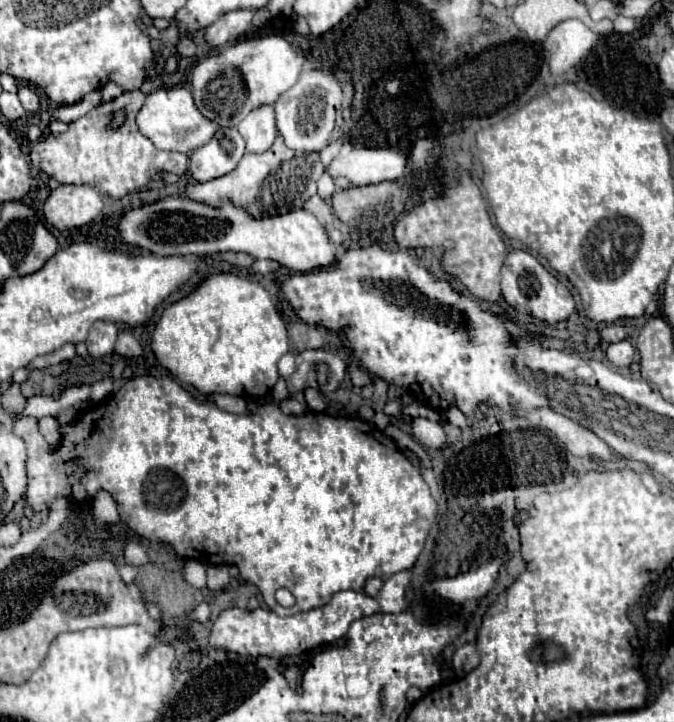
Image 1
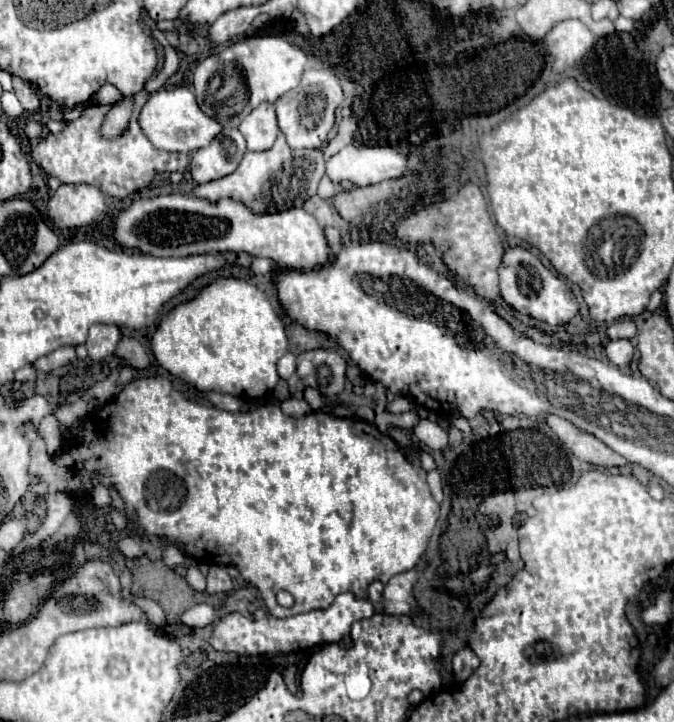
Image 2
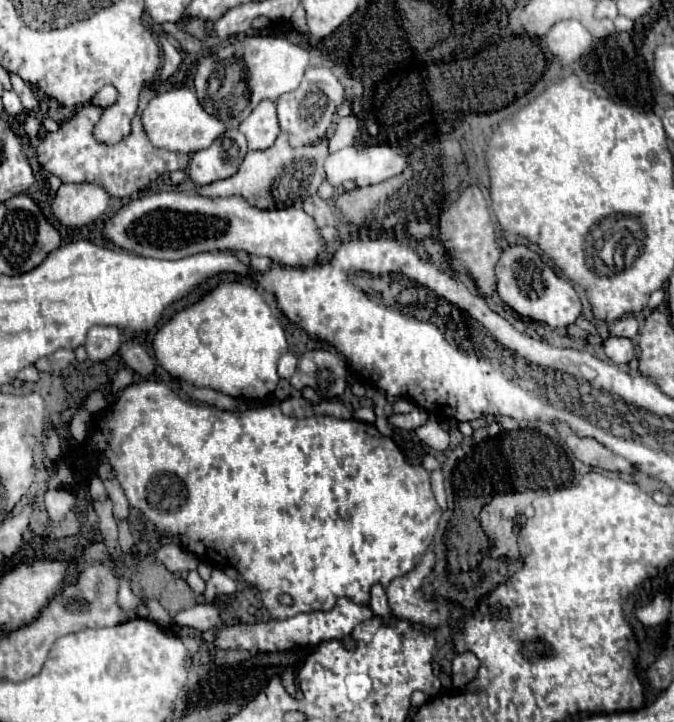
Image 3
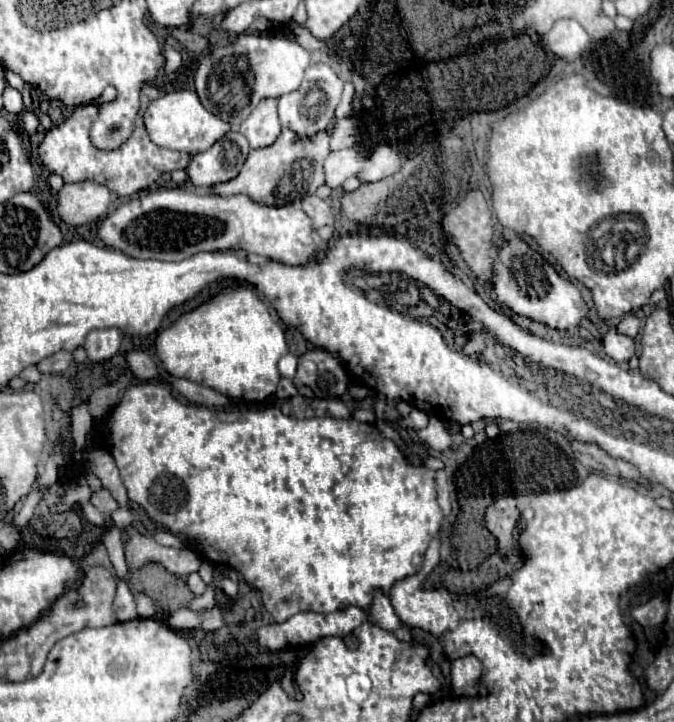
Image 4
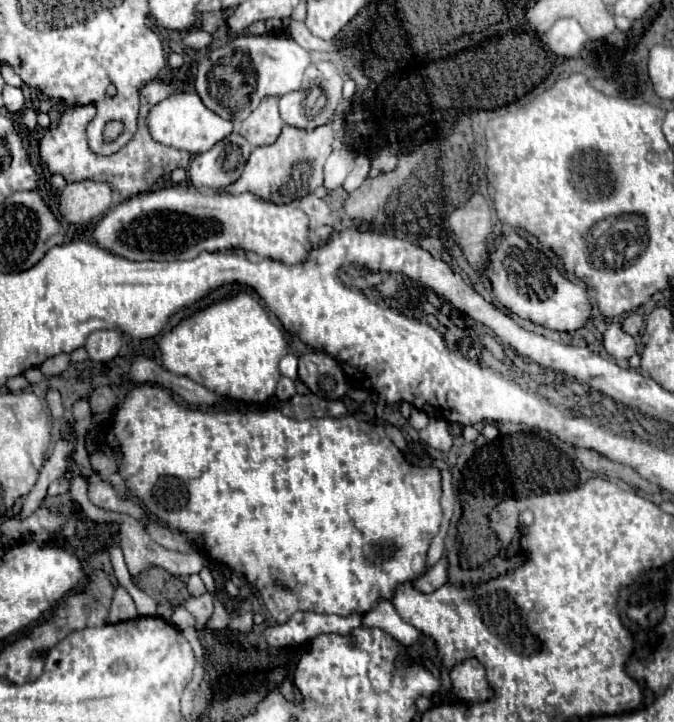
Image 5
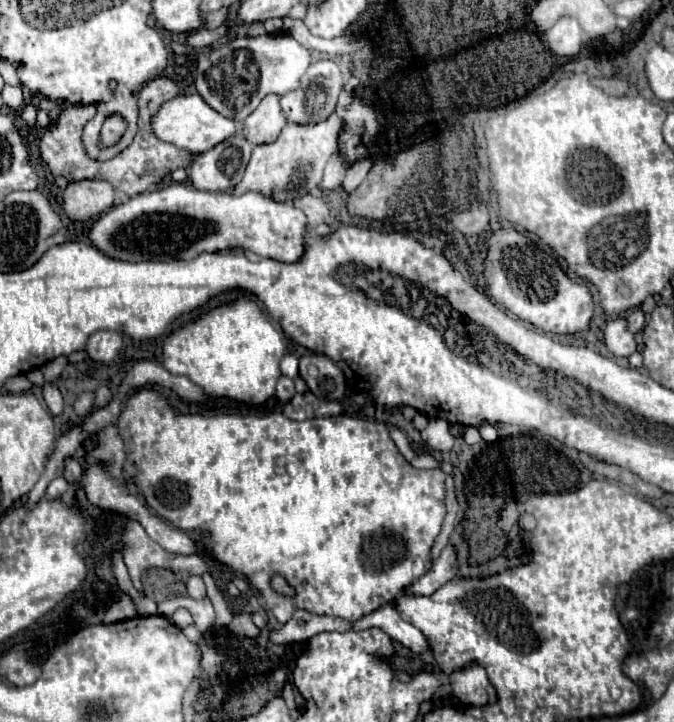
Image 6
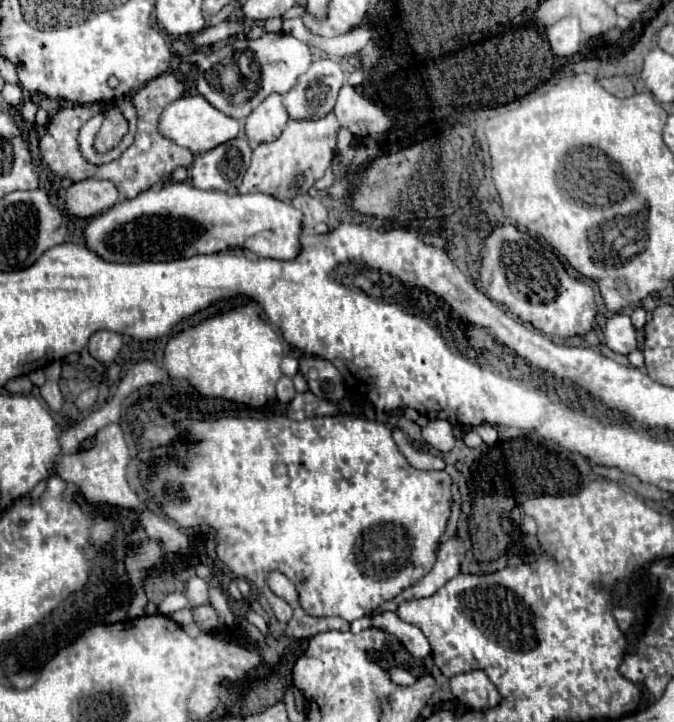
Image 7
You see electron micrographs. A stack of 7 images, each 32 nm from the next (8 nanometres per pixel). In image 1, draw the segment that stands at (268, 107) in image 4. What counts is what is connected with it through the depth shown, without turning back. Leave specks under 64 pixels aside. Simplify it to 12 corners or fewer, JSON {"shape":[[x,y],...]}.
{"shape":[[274,106],[252,110],[238,124],[246,152],[264,152],[278,136]]}

